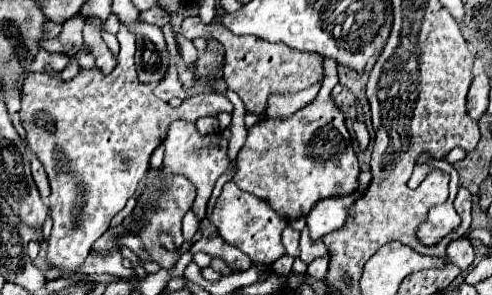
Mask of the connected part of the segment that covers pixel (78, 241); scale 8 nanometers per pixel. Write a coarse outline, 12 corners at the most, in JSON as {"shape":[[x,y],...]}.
{"shape":[[30,74],[20,118],[44,164],[48,264],[74,276],[146,176],[172,120],[172,110],[136,78]]}

